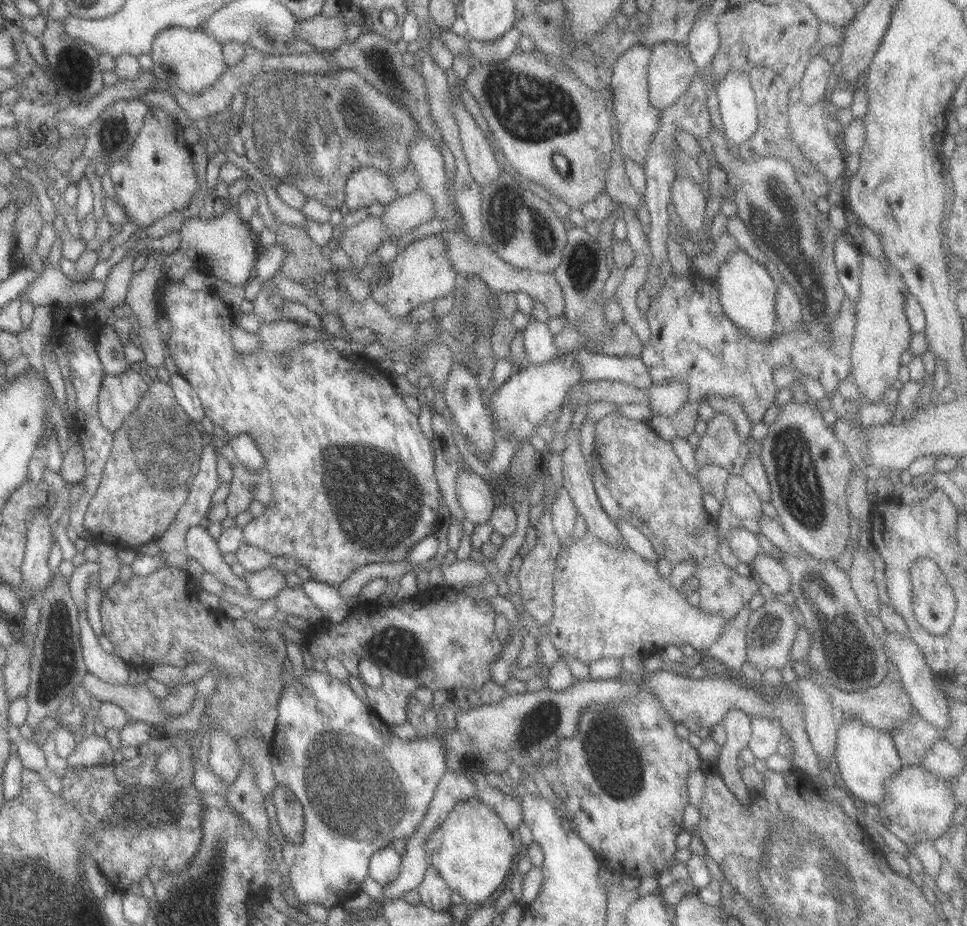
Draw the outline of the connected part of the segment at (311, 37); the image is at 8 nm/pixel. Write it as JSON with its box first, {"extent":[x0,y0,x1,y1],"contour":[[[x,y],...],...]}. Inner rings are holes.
{"extent":[294,14,347,52],"contour":[[[319,14],[308,19],[298,19],[294,38],[305,40],[317,52],[329,52],[343,43],[346,28],[347,25],[340,14],[327,17]]]}

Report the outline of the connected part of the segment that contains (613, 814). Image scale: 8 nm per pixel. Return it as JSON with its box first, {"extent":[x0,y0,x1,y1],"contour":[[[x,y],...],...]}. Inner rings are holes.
{"extent":[541,688,704,880],"contour":[[[638,688],[632,696],[622,700],[614,706],[602,706],[592,704],[580,714],[576,733],[571,738],[563,738],[555,748],[555,760],[546,760],[541,764],[541,774],[551,787],[557,798],[563,801],[569,816],[569,823],[572,831],[595,853],[598,861],[617,877],[631,877],[641,880],[648,875],[659,878],[671,866],[677,864],[675,859],[676,842],[675,837],[682,831],[682,816],[684,808],[688,805],[689,799],[686,791],[686,775],[698,768],[704,768],[701,759],[697,756],[696,750],[686,740],[680,739],[674,731],[674,723],[665,714],[662,704],[650,693],[650,690]]]}

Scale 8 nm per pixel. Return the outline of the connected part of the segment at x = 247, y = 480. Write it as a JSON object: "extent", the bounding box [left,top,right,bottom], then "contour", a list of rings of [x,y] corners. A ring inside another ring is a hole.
{"extent":[217,444,261,517],"contour":[[[228,444],[218,449],[217,453],[221,454],[232,471],[231,481],[228,482],[229,493],[223,503],[226,506],[226,516],[235,517],[246,510],[248,504],[254,500],[251,491],[258,482],[261,471],[245,471]]]}

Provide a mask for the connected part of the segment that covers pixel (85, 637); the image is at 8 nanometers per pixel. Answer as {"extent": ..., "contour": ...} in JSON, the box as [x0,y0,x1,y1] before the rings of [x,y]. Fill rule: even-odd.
{"extent":[78,611,130,685],"contour":[[[78,611],[78,623],[82,661],[86,672],[111,685],[127,684],[130,665],[123,662],[113,652],[107,653],[101,649],[97,636],[86,621],[84,612]]]}

